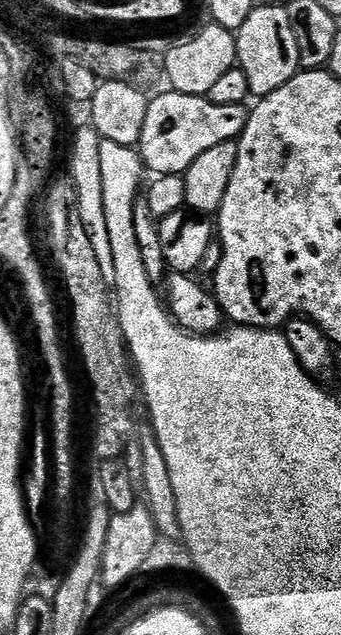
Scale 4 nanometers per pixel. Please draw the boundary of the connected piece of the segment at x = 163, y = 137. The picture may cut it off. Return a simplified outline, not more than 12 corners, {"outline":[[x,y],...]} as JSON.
{"outline":[[153,96],[137,150],[147,172],[185,176],[235,141],[243,104]]}

